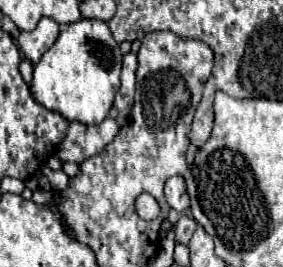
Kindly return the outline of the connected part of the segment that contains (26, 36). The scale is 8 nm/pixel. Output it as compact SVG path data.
M42 17L38 27L34 31L20 31L18 33L18 47L24 53L26 59L30 59L32 63L38 63L40 57L54 45L54 41L58 39L58 23L50 17Z

